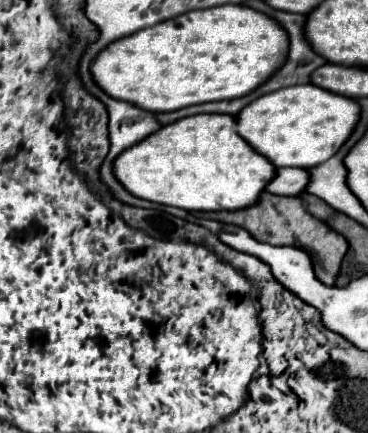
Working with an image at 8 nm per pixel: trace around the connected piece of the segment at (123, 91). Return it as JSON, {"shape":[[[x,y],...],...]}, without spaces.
{"shape":[[[220,5],[178,15],[170,21],[162,21],[160,25],[140,29],[130,37],[122,37],[110,43],[108,49],[102,49],[102,53],[92,61],[90,71],[94,83],[100,89],[104,89],[106,95],[118,101],[122,99],[126,103],[132,103],[144,111],[166,113],[198,103],[236,99],[248,95],[264,79],[268,79],[278,69],[278,65],[282,65],[284,59],[286,33],[282,33],[282,27],[274,23],[274,19],[244,5]]]}

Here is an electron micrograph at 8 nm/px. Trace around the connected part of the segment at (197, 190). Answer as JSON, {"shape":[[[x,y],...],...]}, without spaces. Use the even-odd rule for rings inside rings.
{"shape":[[[192,115],[164,125],[152,137],[124,149],[114,159],[112,171],[134,197],[186,211],[230,211],[254,205],[276,167],[236,133],[232,115]]]}

